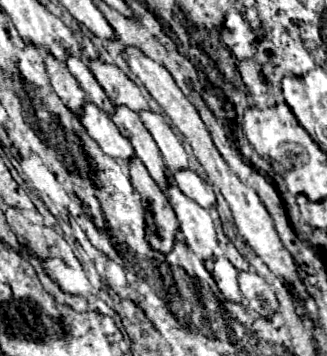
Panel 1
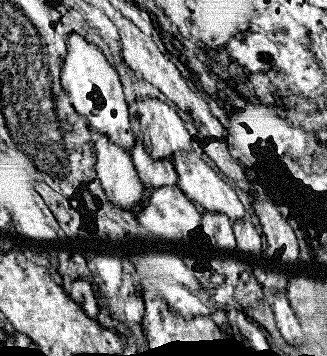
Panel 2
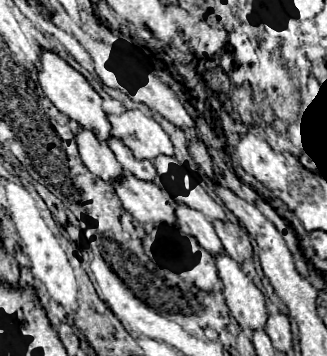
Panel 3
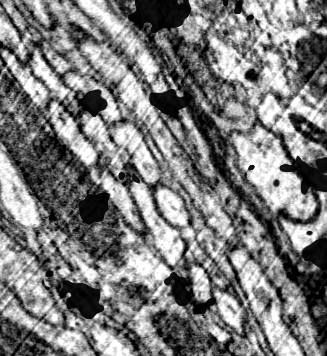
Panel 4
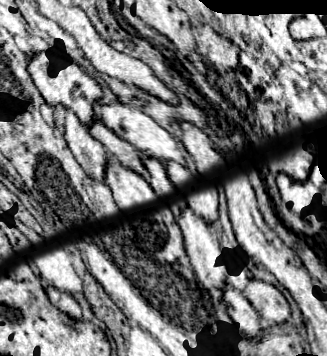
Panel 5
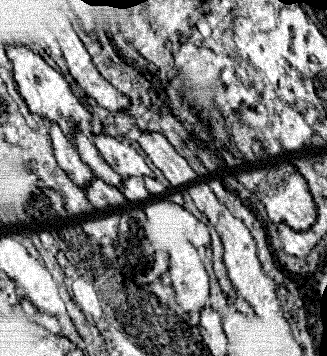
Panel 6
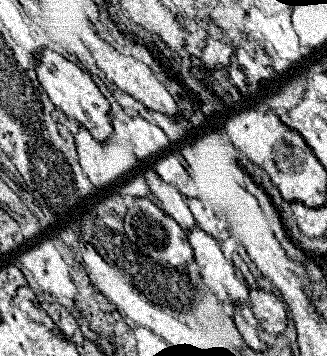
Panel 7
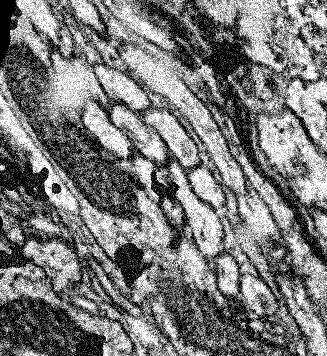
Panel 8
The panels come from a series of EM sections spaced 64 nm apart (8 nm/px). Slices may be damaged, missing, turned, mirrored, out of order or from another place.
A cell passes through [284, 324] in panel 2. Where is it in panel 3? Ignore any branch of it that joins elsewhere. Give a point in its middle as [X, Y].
[265, 350]

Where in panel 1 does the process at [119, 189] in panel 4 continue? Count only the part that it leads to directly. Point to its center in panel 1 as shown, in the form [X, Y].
[162, 228]

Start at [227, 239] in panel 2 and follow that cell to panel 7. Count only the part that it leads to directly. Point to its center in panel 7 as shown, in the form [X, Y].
[173, 205]

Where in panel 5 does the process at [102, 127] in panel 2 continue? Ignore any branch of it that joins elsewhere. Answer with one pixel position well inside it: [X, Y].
[64, 85]

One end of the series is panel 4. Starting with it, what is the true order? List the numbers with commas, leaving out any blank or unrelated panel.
4, 8, 1, 6, 5, 7, 3, 2

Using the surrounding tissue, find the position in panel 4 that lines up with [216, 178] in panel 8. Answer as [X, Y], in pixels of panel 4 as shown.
[186, 205]

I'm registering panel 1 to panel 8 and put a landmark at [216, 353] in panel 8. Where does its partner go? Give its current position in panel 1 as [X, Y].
[211, 339]

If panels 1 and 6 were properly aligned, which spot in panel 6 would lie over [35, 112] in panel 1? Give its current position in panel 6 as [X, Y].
[30, 167]

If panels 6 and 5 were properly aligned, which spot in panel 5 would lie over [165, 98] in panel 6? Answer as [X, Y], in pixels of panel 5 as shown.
[189, 72]

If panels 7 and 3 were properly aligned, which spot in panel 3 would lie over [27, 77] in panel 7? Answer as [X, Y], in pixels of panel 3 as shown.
[17, 68]

